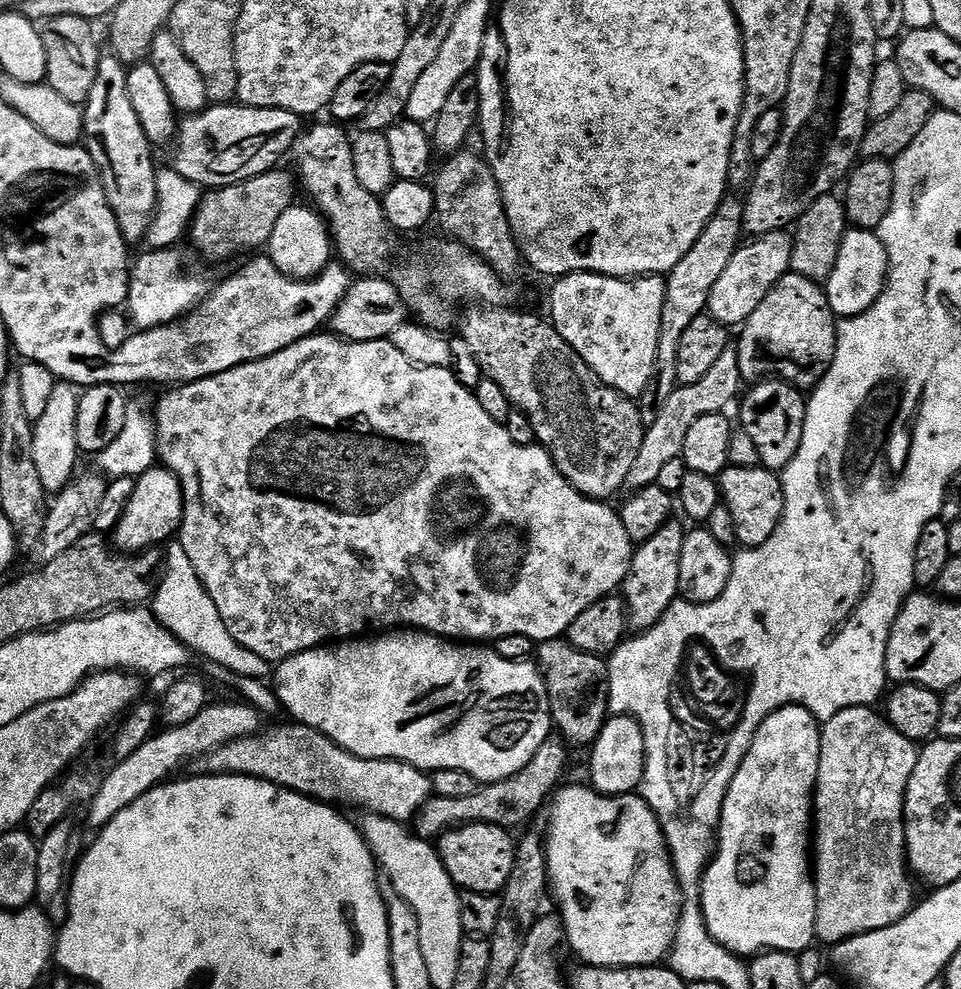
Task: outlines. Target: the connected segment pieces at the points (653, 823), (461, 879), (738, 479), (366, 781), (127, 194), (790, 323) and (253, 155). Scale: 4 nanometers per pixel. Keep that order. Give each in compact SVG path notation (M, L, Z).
M572 784L569 788L561 787L556 797L551 797L552 805L548 808L548 832L546 831L546 858L548 859L548 883L551 895L556 895L556 904L560 921L564 923L564 939L567 947L573 948L581 956L585 965L593 968L646 968L656 966L660 960L669 955L672 941L676 939L676 922L680 918L682 903L682 884L676 881L677 869L674 867L673 853L668 850L664 840L664 831L660 829L654 810L639 794L627 796L603 796L591 786L583 788L580 784Z
M461 824L439 837L438 851L457 888L465 892L499 894L506 886L506 878L510 878L510 870L514 870L516 840L513 833L500 824Z
M729 466L720 473L718 485L723 507L728 508L734 518L737 541L744 548L756 548L766 543L770 534L774 534L784 513L784 486L781 477L763 466L755 468Z
M287 722L277 728L265 727L254 736L243 736L207 752L202 757L203 771L208 774L231 774L234 776L253 776L259 780L269 780L281 788L291 788L303 796L313 797L321 802L349 800L352 804L361 804L369 813L384 816L388 820L408 822L433 795L432 782L427 771L415 768L401 760L375 760L350 754L336 745L328 736L318 730L307 728L304 724Z
M111 54L101 55L98 62L98 72L94 78L94 86L90 89L90 98L82 107L84 110L84 134L86 147L94 158L100 171L100 177L106 190L106 198L116 215L118 226L122 230L124 239L129 245L136 246L141 243L142 237L148 231L148 225L156 214L156 173L158 165L152 161L154 145L148 139L142 122L138 122L138 114L134 114L134 105L130 103L130 90L128 89L129 69L118 57Z
M788 271L781 280L770 290L770 294L766 294L766 298L762 298L762 306L758 306L758 310L754 310L754 314L750 314L750 318L744 321L742 327L739 329L740 341L734 344L736 353L738 354L738 366L740 367L741 377L745 381L755 382L765 378L779 378L787 380L788 383L793 384L795 388L801 390L811 390L820 383L820 379L826 374L826 370L830 366L830 362L834 358L836 353L836 326L838 323L838 317L835 312L832 311L830 302L828 301L827 291L817 281L806 278L805 276L799 276L797 272Z
M239 102L212 104L203 112L185 115L174 137L174 170L208 190L273 171L280 156L289 155L292 143L302 131L296 116L299 115L291 108L249 108Z

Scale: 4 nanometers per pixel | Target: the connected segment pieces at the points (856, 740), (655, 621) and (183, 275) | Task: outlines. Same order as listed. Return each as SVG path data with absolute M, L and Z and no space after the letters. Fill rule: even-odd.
M871 707L847 708L834 718L823 721L820 733L820 757L818 758L818 778L816 779L816 791L814 793L814 879L816 882L816 940L821 945L831 946L841 944L843 940L849 940L855 936L861 936L874 930L882 930L911 912L917 903L918 895L912 889L914 883L908 866L908 852L904 849L904 795L910 782L910 774L914 774L917 745L910 738L898 734L894 726L889 724L883 715L880 716Z
M672 518L662 526L662 530L658 530L658 534L654 534L654 538L643 541L633 551L628 577L622 585L622 599L628 610L628 627L633 633L639 634L657 627L665 619L666 610L670 610L680 596L678 562L682 558L685 535L686 528Z
M175 247L144 250L137 260L135 257L130 268L126 312L137 329L173 323L191 312L208 295L209 285L204 285L196 276L188 276L184 256L176 251L180 250Z

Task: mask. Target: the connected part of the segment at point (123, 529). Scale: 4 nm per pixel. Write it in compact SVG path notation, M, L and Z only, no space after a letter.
M154 466L149 472L136 477L134 494L130 494L130 502L126 502L126 510L122 510L122 518L114 529L115 547L129 554L155 549L160 546L156 544L163 545L179 533L183 517L184 491L180 479L167 468Z

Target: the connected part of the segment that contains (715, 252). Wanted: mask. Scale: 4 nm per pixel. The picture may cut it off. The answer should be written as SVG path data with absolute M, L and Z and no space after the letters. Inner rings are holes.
M725 195L716 213L710 218L708 225L702 230L698 242L690 246L686 258L678 262L666 276L666 298L662 306L662 330L658 334L658 354L654 358L654 374L650 382L646 382L646 390L638 398L640 416L645 425L652 424L662 410L666 398L678 387L676 371L678 370L678 342L682 342L682 334L686 334L690 322L694 318L705 315L710 298L710 290L714 282L718 282L722 270L726 270L726 262L736 253L742 243L744 227L744 202L738 195ZM741 236L741 237L740 237Z

